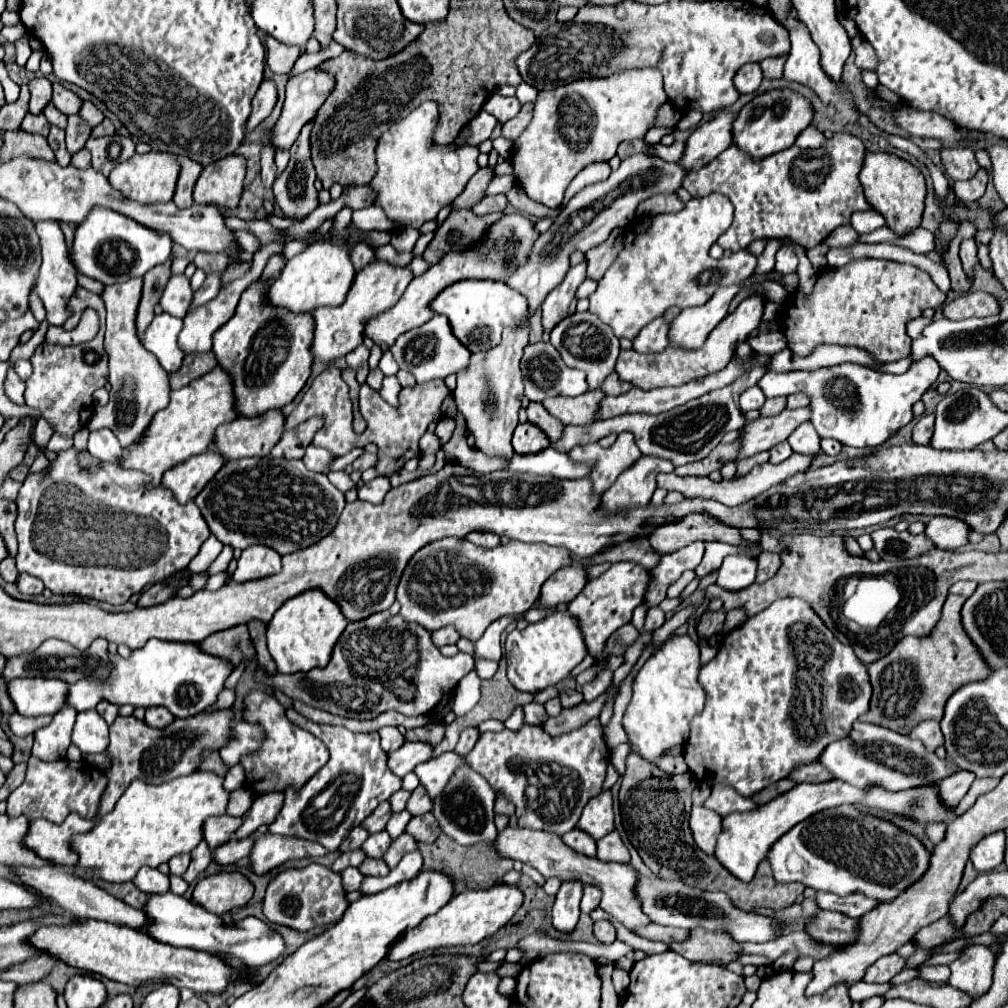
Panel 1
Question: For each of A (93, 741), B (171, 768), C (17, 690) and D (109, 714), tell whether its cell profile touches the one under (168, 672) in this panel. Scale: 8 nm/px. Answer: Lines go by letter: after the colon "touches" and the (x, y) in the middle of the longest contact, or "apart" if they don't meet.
A: touches (86, 710)
B: touches (190, 716)
C: touches (66, 695)
D: touches (108, 702)

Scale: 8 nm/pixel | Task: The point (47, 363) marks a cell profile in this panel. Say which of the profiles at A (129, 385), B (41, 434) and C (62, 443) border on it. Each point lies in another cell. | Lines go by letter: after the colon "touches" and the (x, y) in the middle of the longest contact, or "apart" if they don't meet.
A: touches (103, 338)
B: touches (50, 423)
C: touches (63, 435)

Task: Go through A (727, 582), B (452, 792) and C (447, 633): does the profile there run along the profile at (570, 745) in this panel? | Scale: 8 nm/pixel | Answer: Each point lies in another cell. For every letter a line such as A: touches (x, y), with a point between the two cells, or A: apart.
A: apart
B: touches (481, 775)
C: apart

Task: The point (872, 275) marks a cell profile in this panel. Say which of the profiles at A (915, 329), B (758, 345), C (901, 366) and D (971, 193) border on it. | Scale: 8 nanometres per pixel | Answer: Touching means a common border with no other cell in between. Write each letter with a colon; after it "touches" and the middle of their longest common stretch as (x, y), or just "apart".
A: touches (905, 326)
B: touches (786, 338)
C: touches (892, 361)
D: apart

